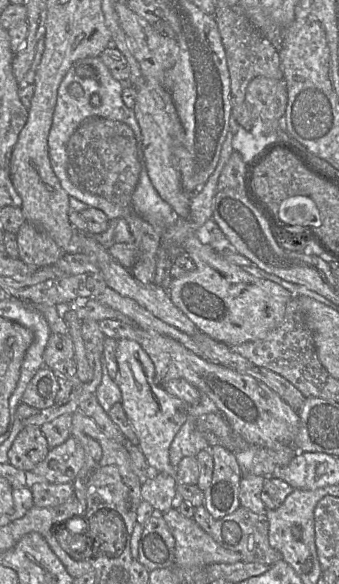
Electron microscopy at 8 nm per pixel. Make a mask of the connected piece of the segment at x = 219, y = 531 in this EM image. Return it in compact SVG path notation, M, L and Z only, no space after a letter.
M199 506L199 507L195 507L193 519L220 546L222 546L227 550L238 553L241 556L242 562L272 565L277 561L282 560L282 554L270 546L269 539L268 539L269 522L266 517L266 513L256 514L247 508L240 506L232 514L227 515L220 519L215 519L204 506Z

